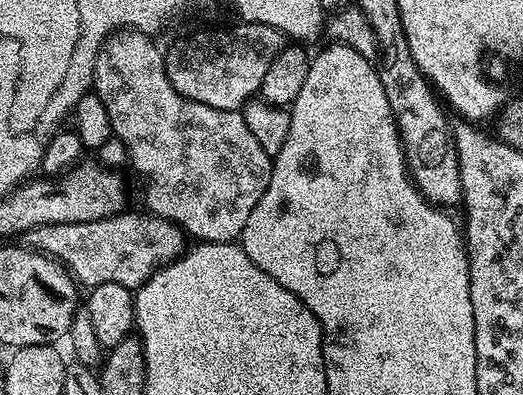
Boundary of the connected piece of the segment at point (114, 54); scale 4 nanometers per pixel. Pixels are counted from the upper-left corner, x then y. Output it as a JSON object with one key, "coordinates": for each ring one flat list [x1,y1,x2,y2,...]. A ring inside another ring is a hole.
{"coordinates":[[127,27,111,33,106,38,105,43,102,44,102,50,98,52,92,89,93,92,98,94,100,103,104,103,104,111,108,111,110,132,120,139,120,143,124,143,129,168,134,168,146,180,145,212,153,213,155,217,160,219,168,219,173,225,180,225,187,238,198,243,211,245,225,241,237,242,244,231,244,223,248,223,248,215,252,215,252,207,256,207,256,203,260,203,260,195,264,195,264,191,268,187,272,159,264,151,264,147,260,147,260,143,256,143,252,131,248,131,248,123,244,123,241,112,233,109,208,107,204,103,196,103,192,99,180,95,180,91,176,91,176,87,172,87,172,83,166,74,166,59,163,50,157,49,150,41,153,40,147,34,139,32,136,28]]}

